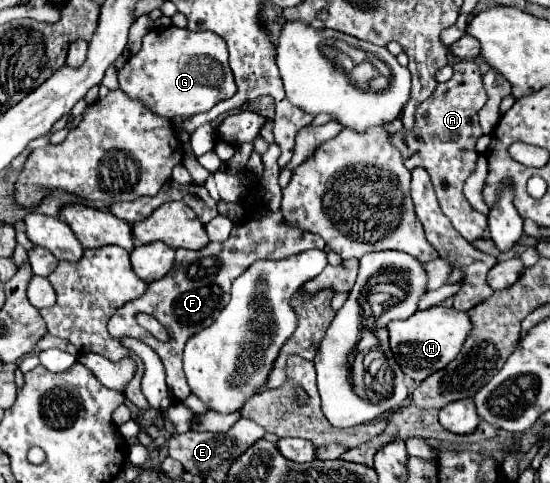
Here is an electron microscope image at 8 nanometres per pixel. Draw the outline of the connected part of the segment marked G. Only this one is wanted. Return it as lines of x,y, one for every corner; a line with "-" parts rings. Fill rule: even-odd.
153,28
139,54
119,70
119,86
127,96
143,100
163,118
187,118
211,110
217,102
235,94
235,80
227,64
225,42
213,32
191,32
187,28

